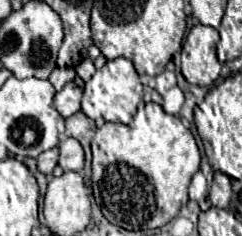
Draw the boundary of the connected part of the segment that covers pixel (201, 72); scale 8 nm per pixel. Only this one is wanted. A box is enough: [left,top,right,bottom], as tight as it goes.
[181,24,221,86]

